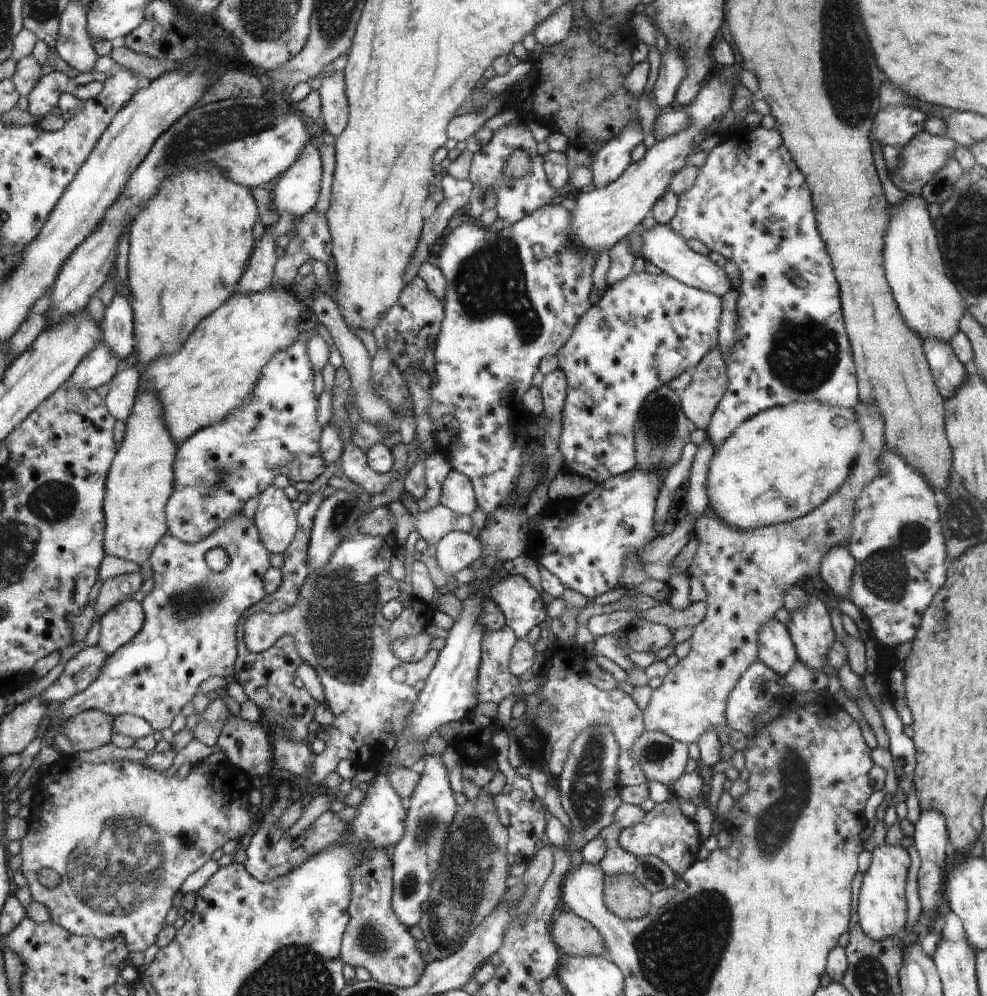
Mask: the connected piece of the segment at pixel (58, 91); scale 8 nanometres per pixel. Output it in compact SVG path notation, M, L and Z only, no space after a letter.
M60 71L44 75L34 92L29 96L28 110L34 116L48 116L56 106L60 106L63 96L68 92L70 77Z

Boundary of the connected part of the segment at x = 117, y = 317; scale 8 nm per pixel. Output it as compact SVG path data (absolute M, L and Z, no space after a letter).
M116 295L113 302L106 308L103 318L104 340L117 353L122 361L128 360L132 352L137 350L137 334L135 331L135 314L131 300Z

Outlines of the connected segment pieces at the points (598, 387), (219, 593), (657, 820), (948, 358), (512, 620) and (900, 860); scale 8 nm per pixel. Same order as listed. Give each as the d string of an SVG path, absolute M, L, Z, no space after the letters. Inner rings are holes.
M646 271L641 273L631 272L626 278L607 287L600 300L583 314L571 338L560 350L560 353L556 355L559 360L559 366L565 372L568 381L567 395L563 404L562 434L560 439L560 450L565 460L564 470L570 470L572 473L589 478L594 484L597 484L636 468L634 427L640 416L642 404L644 404L646 396L653 390L660 388L662 385L667 385L673 378L680 376L683 372L692 373L695 366L702 360L702 357L706 356L711 348L718 345L718 326L721 313L720 299L719 296L708 291L689 287L687 284L680 282L679 279L672 278L666 273L653 275Z
M242 513L229 518L214 534L196 544L187 543L184 539L168 533L155 548L151 558L155 587L143 601L147 612L147 625L134 641L111 655L101 677L87 691L62 704L56 712L63 715L56 733L61 732L61 726L70 717L100 709L115 718L126 713L141 716L152 723L153 729L159 735L161 730L170 728L172 722L183 714L183 708L194 700L198 688L208 678L236 676L239 630L245 614L251 612L252 607L268 595L264 577L272 568L270 554L271 551L261 539L253 520L249 520ZM218 547L225 548L231 556L230 566L224 572L216 572L208 562L208 553Z
M673 796L667 802L656 803L638 824L623 828L619 834L620 846L626 852L635 857L657 856L675 872L678 879L694 864L694 860L697 860L698 848L701 848L701 836L694 826L694 821L688 820L681 810L682 802L682 799Z
M924 339L923 348L934 372L935 385L943 398L949 399L967 380L967 366L958 360L948 343Z
M506 574L490 586L488 596L499 606L506 624L520 639L526 639L533 626L548 619L540 593L522 575Z
M886 843L877 847L872 853L872 863L863 873L864 880L859 890L857 913L864 934L876 941L898 936L896 932L906 924L906 876L910 858L901 845L892 846Z

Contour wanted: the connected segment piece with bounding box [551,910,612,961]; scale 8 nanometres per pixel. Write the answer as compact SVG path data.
M572 911L562 912L551 926L553 941L562 954L575 957L602 957L612 961L601 934L591 922Z

